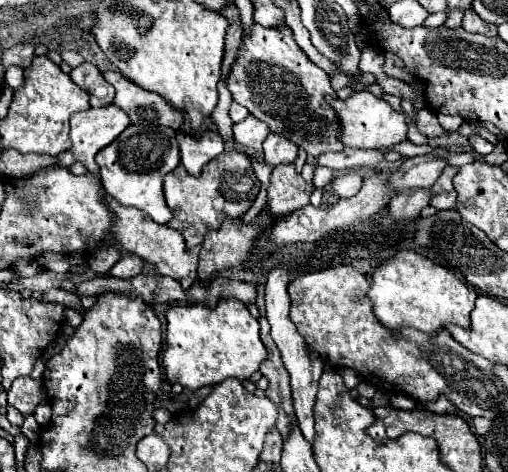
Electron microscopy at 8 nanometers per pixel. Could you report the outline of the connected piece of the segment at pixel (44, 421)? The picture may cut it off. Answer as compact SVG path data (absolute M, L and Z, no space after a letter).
M42 401L42 403L36 407L36 411L34 411L34 417L36 417L38 425L42 425L42 427L50 423L50 415L52 415L52 409L50 409L50 403L48 403L48 401Z

